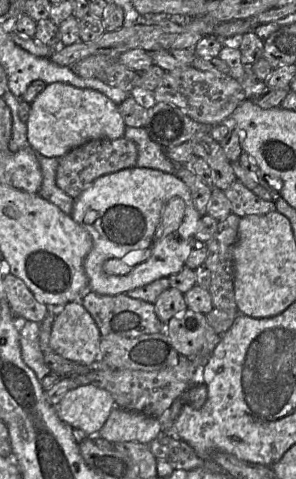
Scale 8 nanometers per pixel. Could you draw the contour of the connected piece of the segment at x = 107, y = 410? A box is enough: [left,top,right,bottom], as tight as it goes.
[55,384,115,436]

